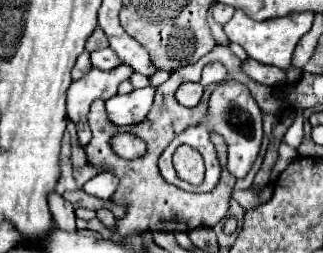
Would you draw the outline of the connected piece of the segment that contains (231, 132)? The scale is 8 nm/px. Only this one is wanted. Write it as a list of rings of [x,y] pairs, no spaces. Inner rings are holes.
[[[222,81],[210,95],[208,101],[208,109],[204,115],[204,121],[196,123],[196,127],[188,127],[186,131],[182,131],[172,143],[182,145],[190,145],[194,149],[200,151],[200,155],[204,157],[206,163],[206,177],[204,183],[198,185],[194,191],[212,191],[220,179],[220,165],[218,165],[218,157],[210,155],[210,131],[216,131],[224,137],[226,145],[228,145],[228,171],[236,177],[242,179],[248,175],[250,167],[252,167],[252,159],[258,157],[260,151],[260,143],[262,143],[262,113],[260,107],[256,105],[256,101],[252,99],[250,91],[246,85],[238,83],[238,81]]]

